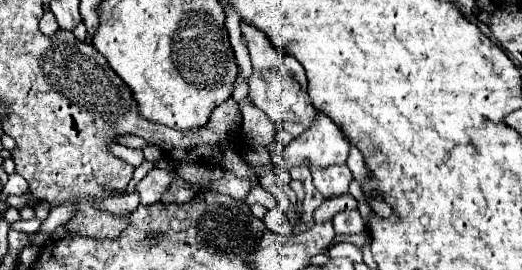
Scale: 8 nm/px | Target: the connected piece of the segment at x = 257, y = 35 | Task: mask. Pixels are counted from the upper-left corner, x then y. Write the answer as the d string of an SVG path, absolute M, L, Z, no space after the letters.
M241 20L241 32L243 32L247 48L251 52L253 68L267 70L267 68L273 68L279 62L281 56L279 56L277 46L259 28L253 28L249 22Z

